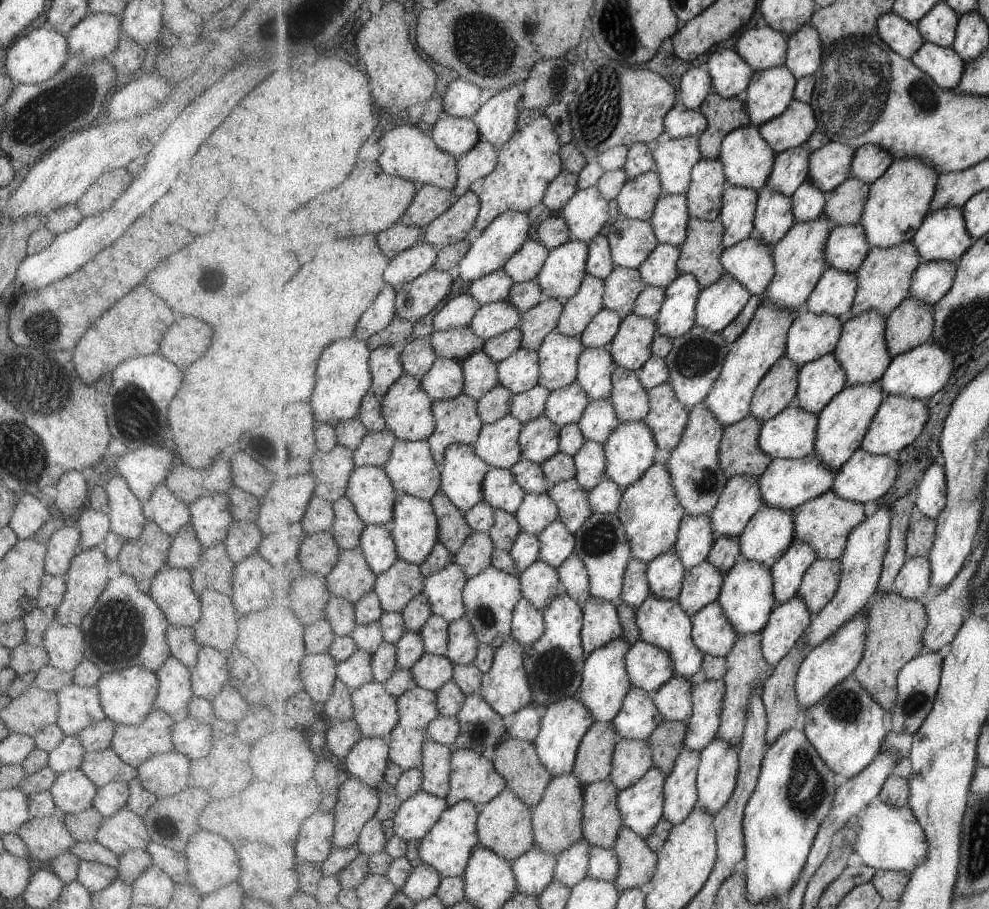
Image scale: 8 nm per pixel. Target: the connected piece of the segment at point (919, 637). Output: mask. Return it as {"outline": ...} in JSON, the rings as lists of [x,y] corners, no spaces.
{"outline":[[[895,592],[875,597],[867,610],[867,646],[863,660],[854,672],[854,677],[873,698],[883,706],[885,711],[893,710],[899,698],[899,678],[897,674],[905,664],[920,655],[932,651],[923,644],[923,636],[929,625],[929,616],[925,602],[908,600]]]}

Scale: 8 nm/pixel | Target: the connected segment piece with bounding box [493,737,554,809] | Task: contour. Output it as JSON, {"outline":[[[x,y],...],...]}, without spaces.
{"outline":[[[506,737],[498,746],[493,764],[507,780],[507,788],[533,809],[543,802],[545,790],[554,780],[553,774],[541,762],[534,742],[527,740]]]}

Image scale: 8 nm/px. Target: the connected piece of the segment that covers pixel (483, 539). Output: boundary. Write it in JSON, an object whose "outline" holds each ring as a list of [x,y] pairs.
{"outline":[[[474,532],[454,555],[454,562],[463,568],[469,578],[479,576],[481,572],[492,567],[495,550],[496,545],[488,533]]]}

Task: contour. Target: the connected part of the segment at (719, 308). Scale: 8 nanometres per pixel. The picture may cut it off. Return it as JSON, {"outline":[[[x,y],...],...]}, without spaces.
{"outline":[[[726,273],[716,284],[703,289],[696,305],[696,326],[721,333],[744,312],[753,294],[737,278]]]}

